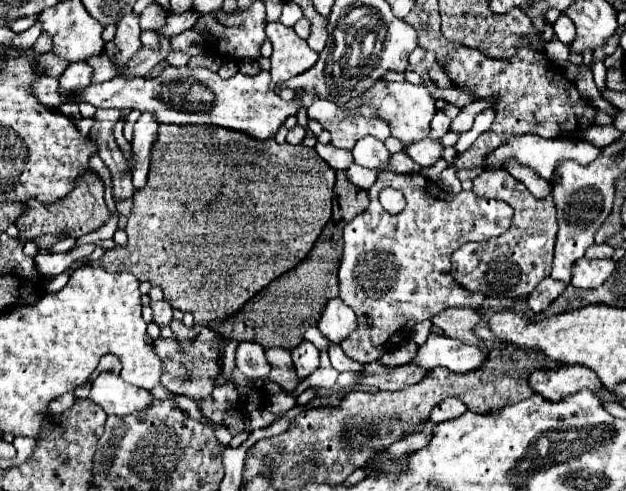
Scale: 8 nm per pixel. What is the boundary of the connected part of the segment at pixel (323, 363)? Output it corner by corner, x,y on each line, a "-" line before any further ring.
321,350
321,352
319,352
319,368
317,368
309,378
301,380
299,386
297,386
297,390
294,390
289,395
299,396
303,390
307,390
307,388
331,390
331,388
335,386
335,382
337,382
337,376
339,376
339,372
331,366
327,352

